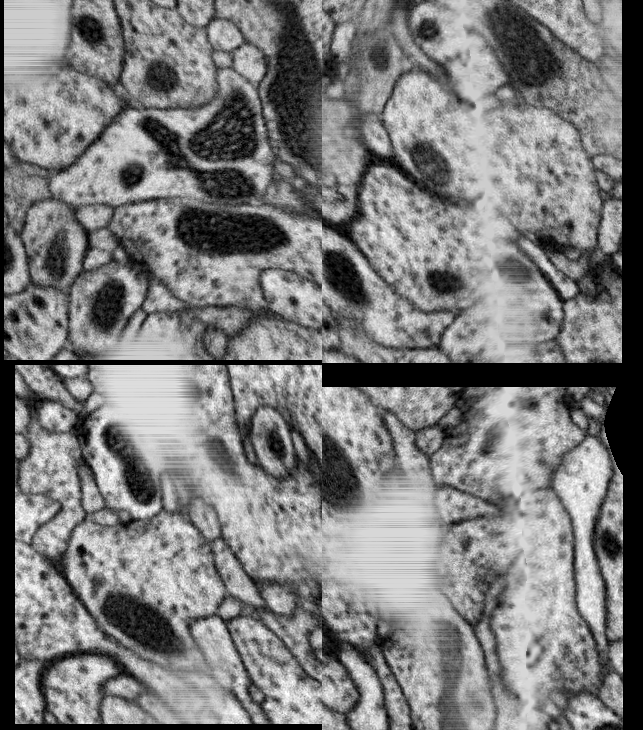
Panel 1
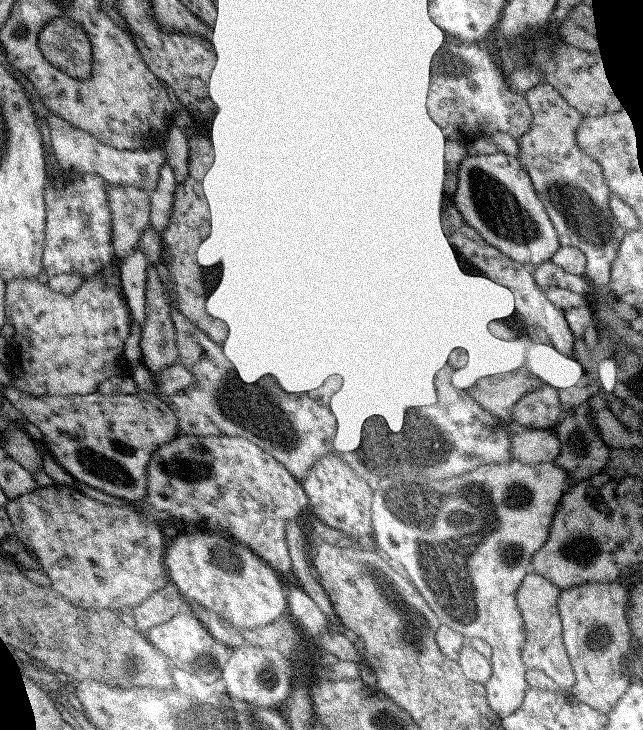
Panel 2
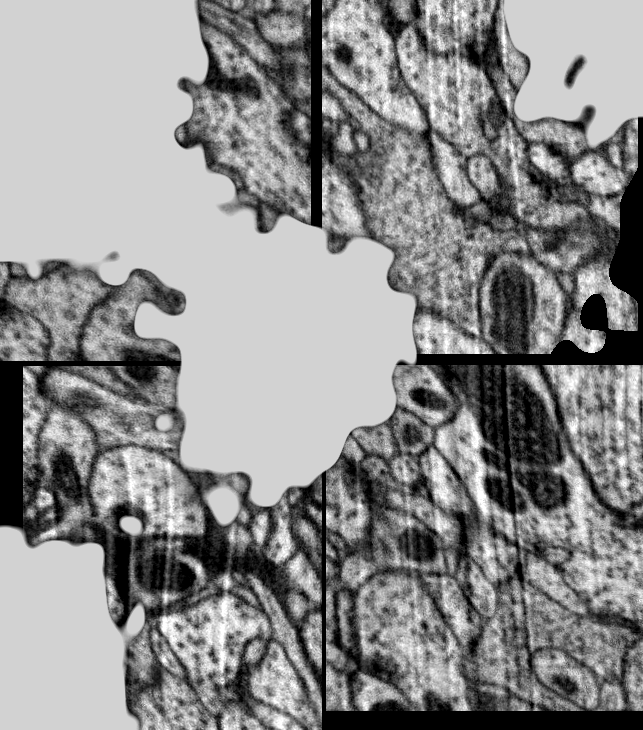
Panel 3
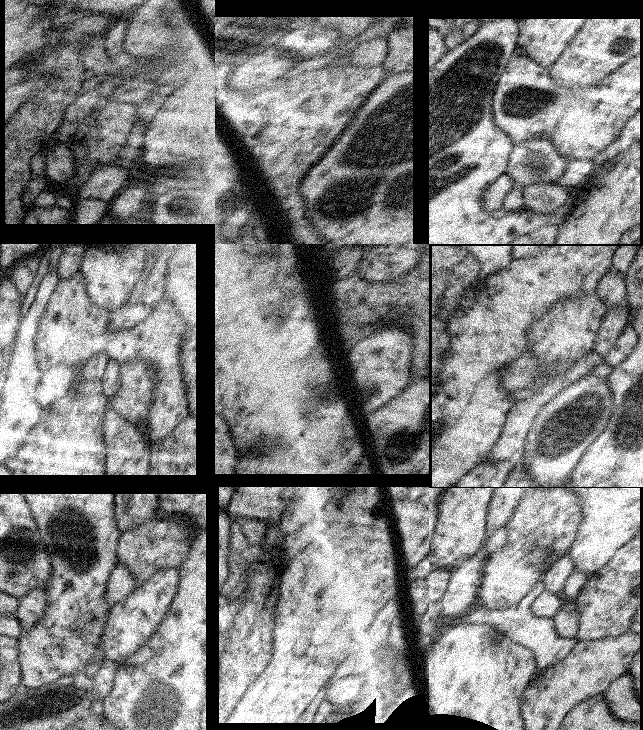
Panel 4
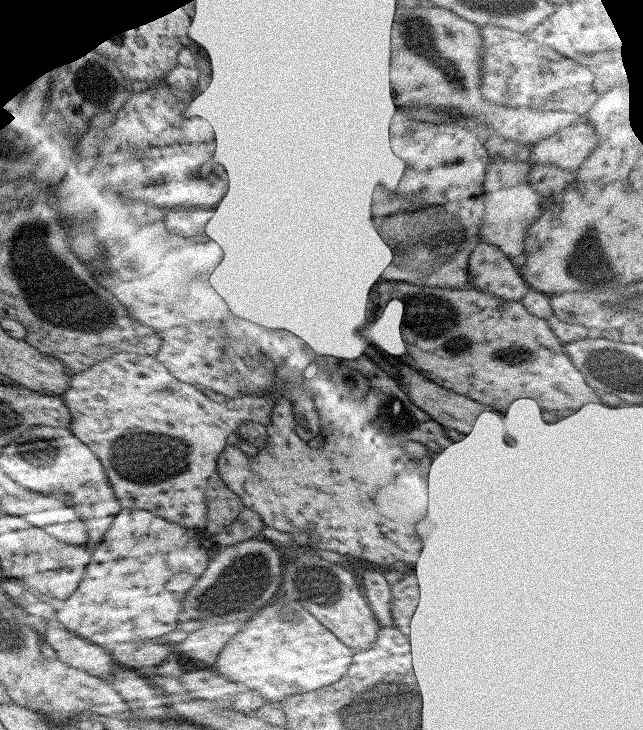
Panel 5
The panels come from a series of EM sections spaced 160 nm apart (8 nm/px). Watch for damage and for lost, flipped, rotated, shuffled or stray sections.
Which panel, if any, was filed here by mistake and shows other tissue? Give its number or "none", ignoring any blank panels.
none

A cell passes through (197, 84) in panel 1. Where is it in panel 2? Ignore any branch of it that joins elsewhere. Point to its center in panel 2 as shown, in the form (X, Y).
(542, 647)

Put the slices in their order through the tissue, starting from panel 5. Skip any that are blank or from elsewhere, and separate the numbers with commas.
5, 3, 4, 2, 1

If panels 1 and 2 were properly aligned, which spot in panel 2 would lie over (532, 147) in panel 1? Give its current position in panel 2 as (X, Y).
(109, 577)

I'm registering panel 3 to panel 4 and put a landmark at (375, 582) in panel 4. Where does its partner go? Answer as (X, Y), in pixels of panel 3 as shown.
(277, 186)

